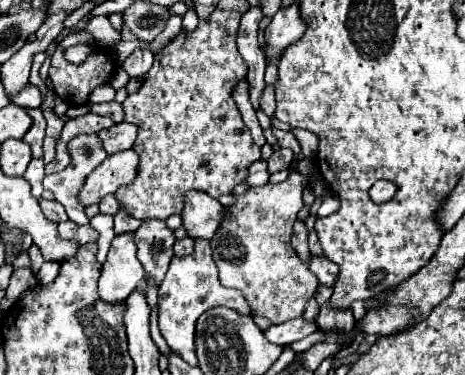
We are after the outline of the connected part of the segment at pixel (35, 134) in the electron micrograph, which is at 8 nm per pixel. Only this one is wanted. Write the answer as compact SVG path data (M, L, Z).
M27 109L27 113L33 117L33 127L23 137L25 143L31 145L33 157L43 157L43 137L45 137L45 117L41 109Z

